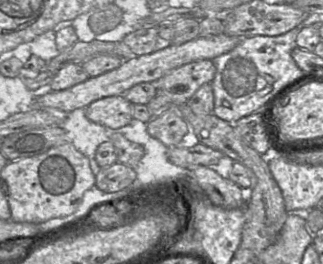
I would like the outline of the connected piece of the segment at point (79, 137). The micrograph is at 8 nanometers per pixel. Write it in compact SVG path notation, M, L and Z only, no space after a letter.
M78 108L69 112L64 121L61 122L61 128L64 129L67 133L67 136L69 137L69 142L71 142L80 153L82 153L89 159L90 168L93 174L96 176L101 169L101 167L97 164L95 160L96 150L101 143L110 141L111 131L117 130L109 130L108 128L100 124L90 121L85 116L85 110L83 108Z

